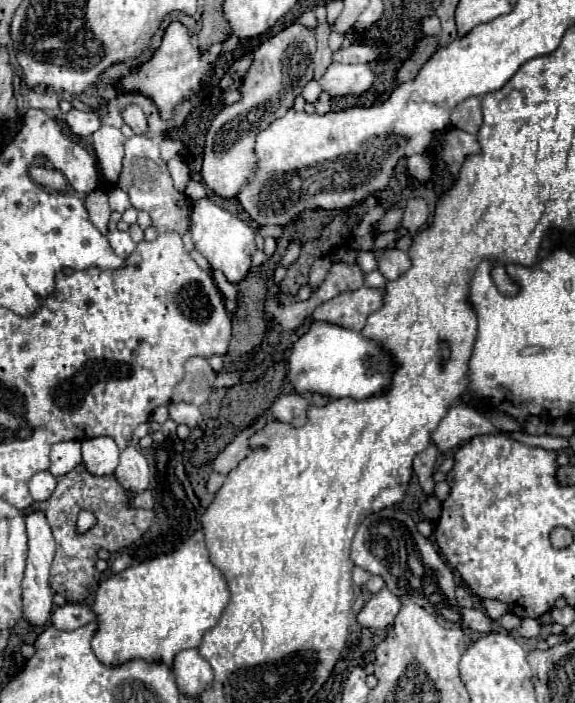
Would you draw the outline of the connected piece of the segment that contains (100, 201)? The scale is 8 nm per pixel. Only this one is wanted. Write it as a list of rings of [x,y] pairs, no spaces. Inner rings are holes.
[[[102,190],[90,192],[86,198],[85,204],[90,220],[94,226],[101,233],[108,233],[108,223],[110,221],[112,210],[110,210],[106,192],[102,192]]]

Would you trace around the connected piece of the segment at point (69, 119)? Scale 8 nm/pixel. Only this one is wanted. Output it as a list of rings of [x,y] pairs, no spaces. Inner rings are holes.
[[[72,108],[66,114],[66,124],[78,136],[92,136],[100,128],[100,112],[80,112]]]

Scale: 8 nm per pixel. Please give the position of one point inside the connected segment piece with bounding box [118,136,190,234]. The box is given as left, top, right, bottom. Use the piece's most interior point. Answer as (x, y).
(144, 177)

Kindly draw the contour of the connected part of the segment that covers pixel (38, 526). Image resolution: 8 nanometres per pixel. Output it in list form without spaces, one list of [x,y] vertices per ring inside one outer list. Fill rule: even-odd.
[[[34,512],[26,516],[26,528],[28,528],[28,560],[26,560],[26,572],[24,572],[24,580],[22,580],[22,604],[24,604],[24,618],[34,624],[34,626],[42,626],[46,624],[46,620],[50,618],[54,604],[53,597],[55,592],[49,583],[49,571],[54,558],[54,538],[50,532],[50,526],[46,522],[46,516],[42,512]]]

